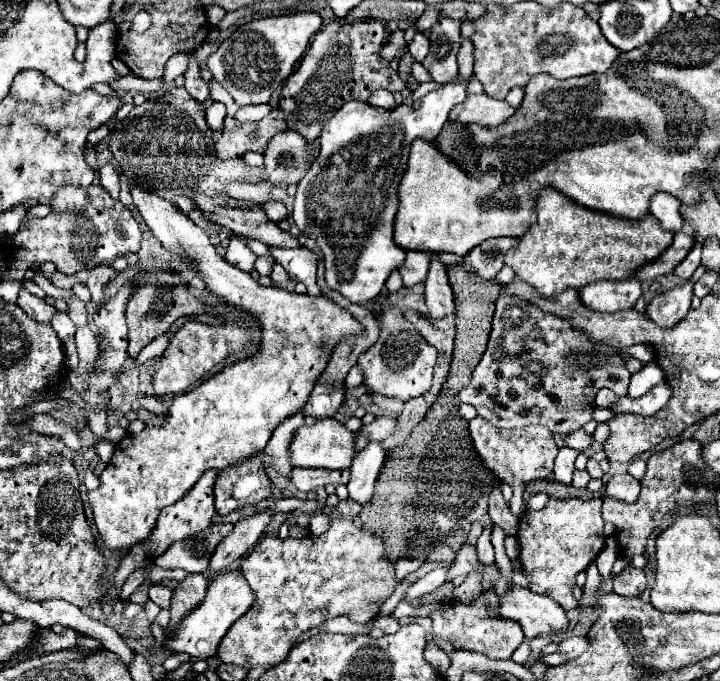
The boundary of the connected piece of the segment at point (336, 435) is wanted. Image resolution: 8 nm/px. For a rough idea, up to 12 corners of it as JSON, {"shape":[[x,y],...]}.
{"shape":[[334,418],[302,426],[290,460],[302,468],[350,468],[356,434]]}

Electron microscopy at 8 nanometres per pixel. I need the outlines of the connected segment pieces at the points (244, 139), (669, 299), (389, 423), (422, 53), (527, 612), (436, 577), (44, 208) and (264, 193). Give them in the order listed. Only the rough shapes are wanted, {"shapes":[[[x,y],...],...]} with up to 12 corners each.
{"shapes":[[[284,112],[248,126],[226,118],[216,142],[220,160],[264,152],[268,140],[288,130]],[[694,282],[674,286],[646,308],[648,318],[672,328],[690,310]],[[376,418],[372,424],[362,426],[360,432],[370,436],[372,442],[386,440],[398,420]],[[416,32],[408,46],[416,62],[428,54],[430,40],[422,32]],[[520,586],[502,594],[500,616],[526,638],[568,628],[560,604]],[[436,568],[406,592],[416,600],[448,582],[448,568]],[[38,204],[29,209],[24,222],[44,218],[52,212],[49,205]],[[228,184],[234,198],[272,202],[272,184]]]}

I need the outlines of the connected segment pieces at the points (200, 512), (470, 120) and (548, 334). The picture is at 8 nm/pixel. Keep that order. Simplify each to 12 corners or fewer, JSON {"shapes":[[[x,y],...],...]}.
{"shapes":[[[216,470],[160,512],[144,542],[152,558],[208,528]],[[468,96],[452,108],[458,124],[496,126],[514,114],[504,100]],[[500,294],[458,394],[496,428],[570,434],[600,388],[618,348]]]}

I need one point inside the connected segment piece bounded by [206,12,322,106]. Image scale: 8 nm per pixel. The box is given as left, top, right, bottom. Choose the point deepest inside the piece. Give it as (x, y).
(258, 57)

